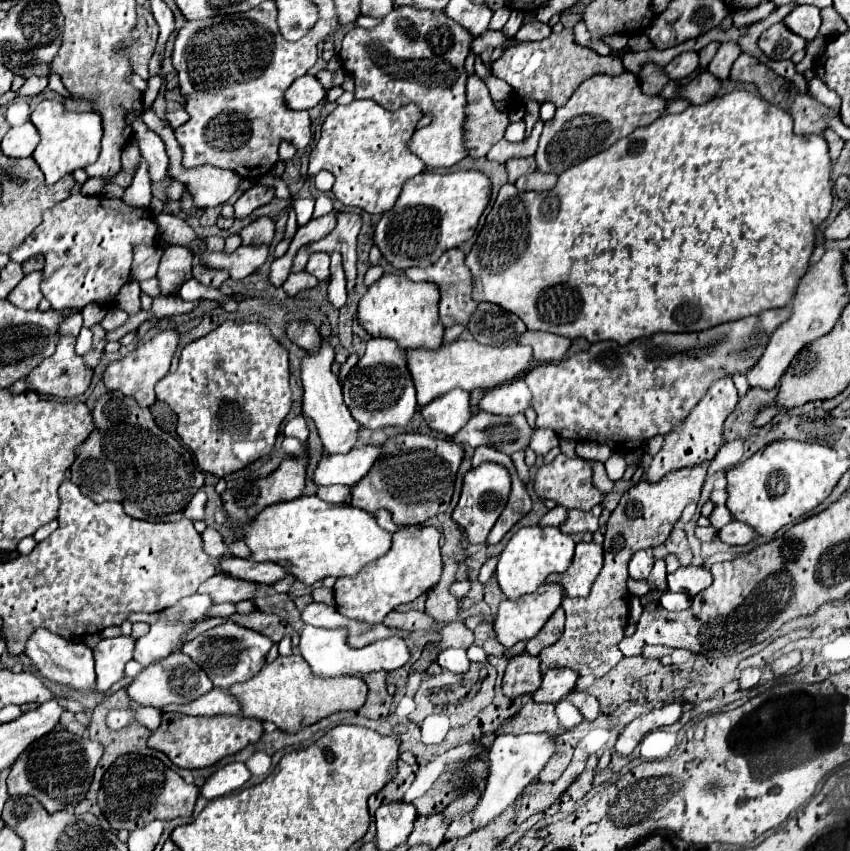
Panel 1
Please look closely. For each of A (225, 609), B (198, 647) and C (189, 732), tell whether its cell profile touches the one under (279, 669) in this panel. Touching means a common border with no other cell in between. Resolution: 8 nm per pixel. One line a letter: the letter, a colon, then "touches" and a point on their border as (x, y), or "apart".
A: apart
B: touches (248, 678)
C: touches (252, 717)

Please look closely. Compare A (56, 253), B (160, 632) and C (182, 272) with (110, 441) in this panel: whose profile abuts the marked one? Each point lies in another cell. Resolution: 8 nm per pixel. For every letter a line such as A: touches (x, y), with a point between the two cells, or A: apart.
A: apart
B: apart
C: apart

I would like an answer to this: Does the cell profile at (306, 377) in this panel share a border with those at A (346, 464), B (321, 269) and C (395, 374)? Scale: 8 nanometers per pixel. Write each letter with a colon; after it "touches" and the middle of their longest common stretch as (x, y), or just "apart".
A: touches (339, 453)
B: apart
C: touches (348, 408)

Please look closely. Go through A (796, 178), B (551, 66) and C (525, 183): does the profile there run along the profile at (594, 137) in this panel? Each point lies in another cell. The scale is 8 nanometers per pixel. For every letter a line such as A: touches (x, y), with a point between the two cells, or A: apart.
A: touches (612, 144)
B: touches (588, 78)
C: touches (548, 172)

